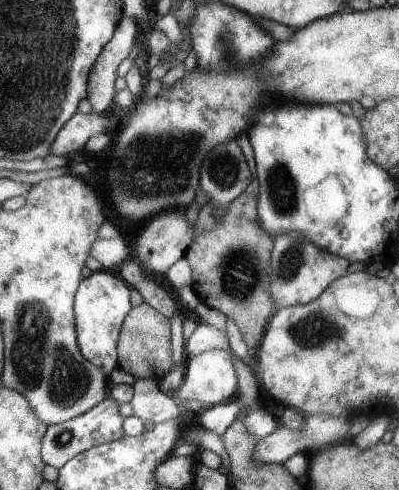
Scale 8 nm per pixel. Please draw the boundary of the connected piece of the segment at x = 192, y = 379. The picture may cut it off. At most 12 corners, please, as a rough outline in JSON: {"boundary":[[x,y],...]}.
{"boundary":[[230,350],[188,358],[172,395],[189,422],[189,401],[230,403],[238,374]]}

